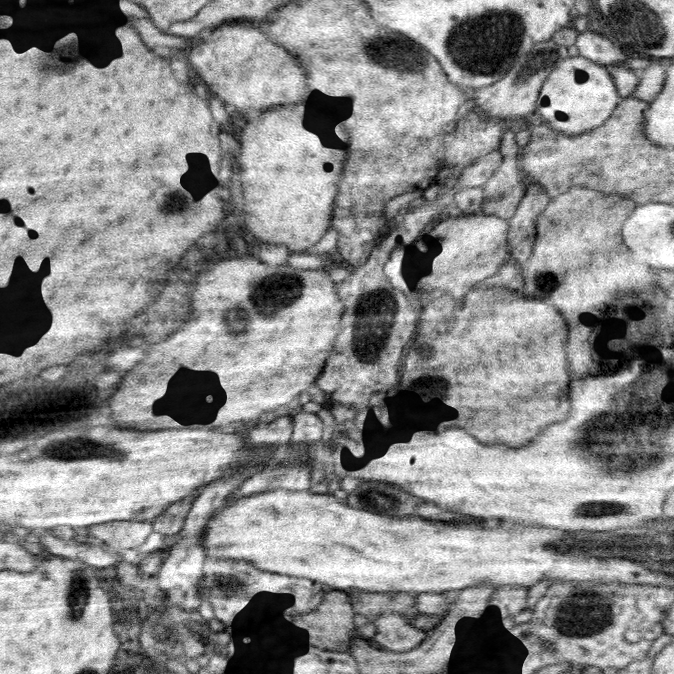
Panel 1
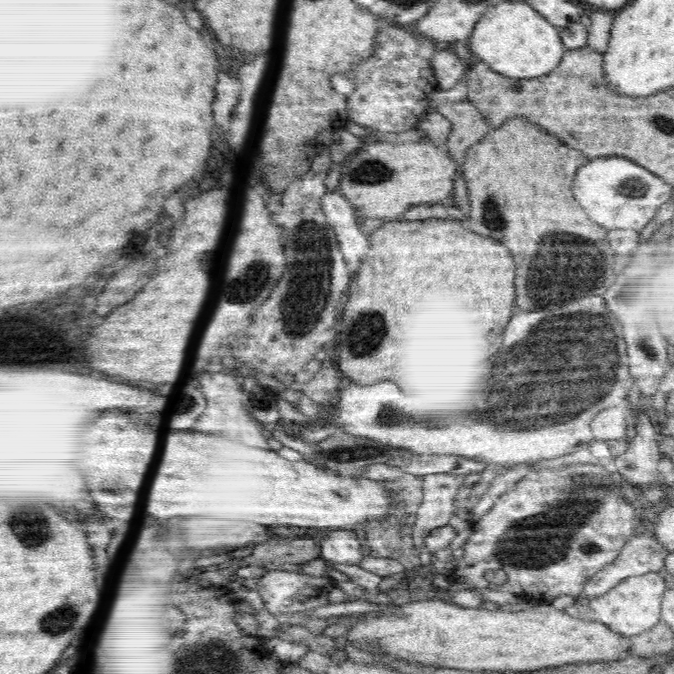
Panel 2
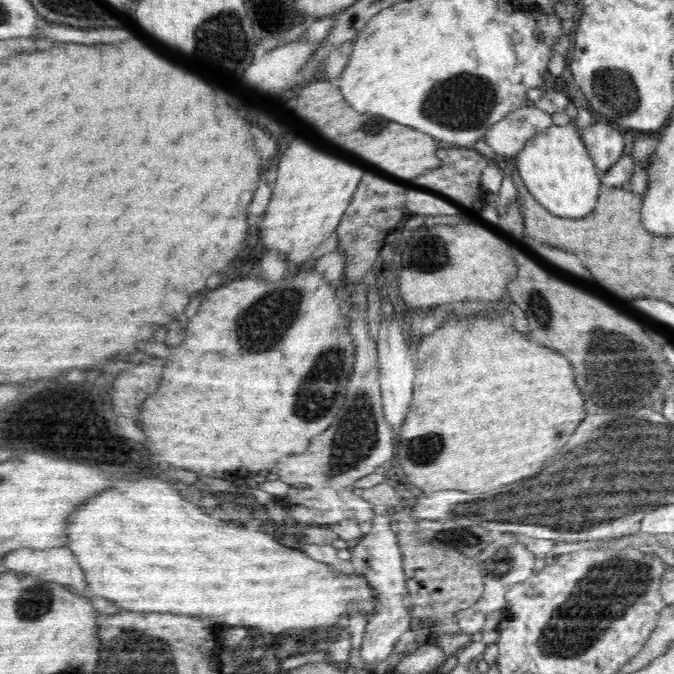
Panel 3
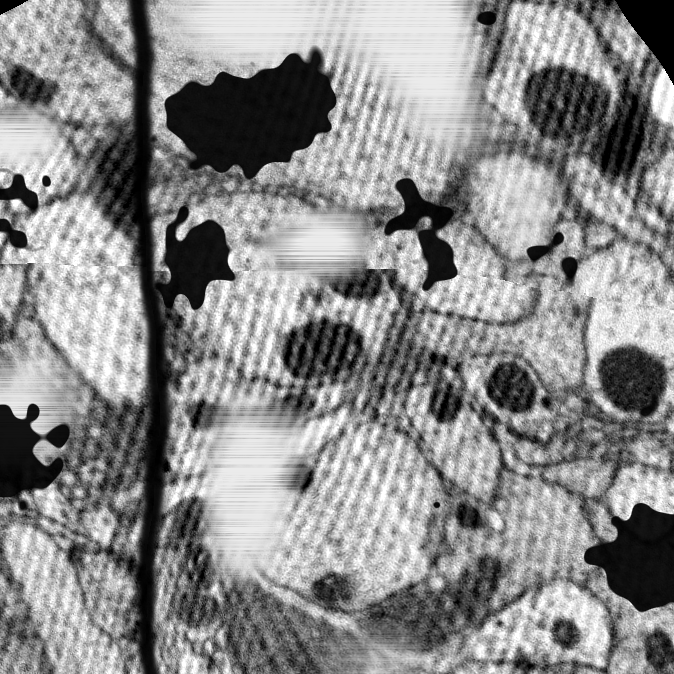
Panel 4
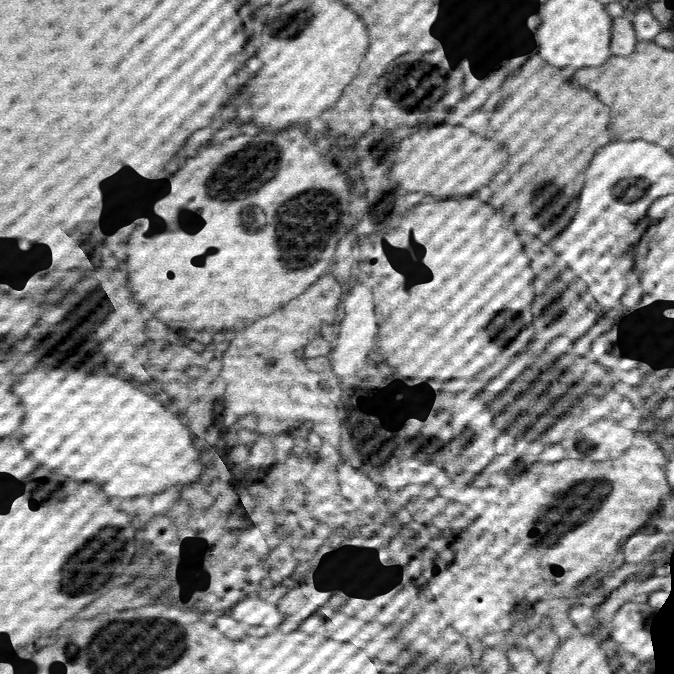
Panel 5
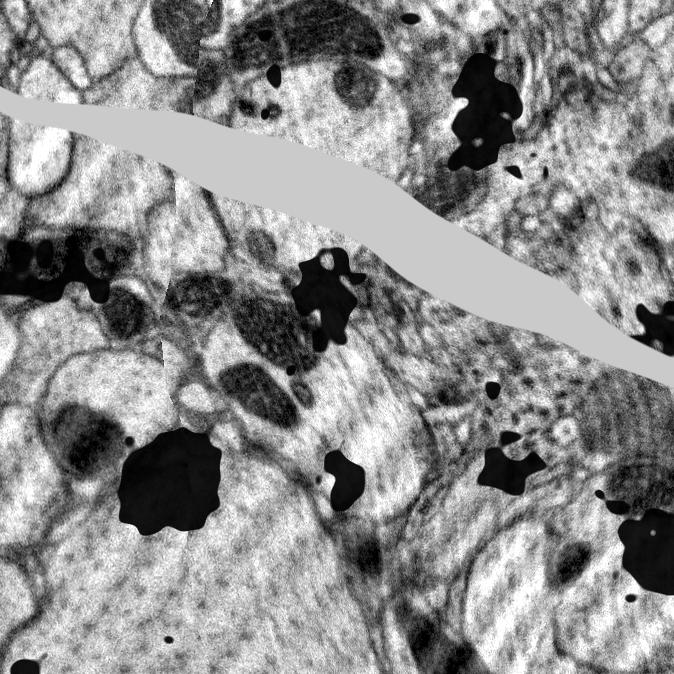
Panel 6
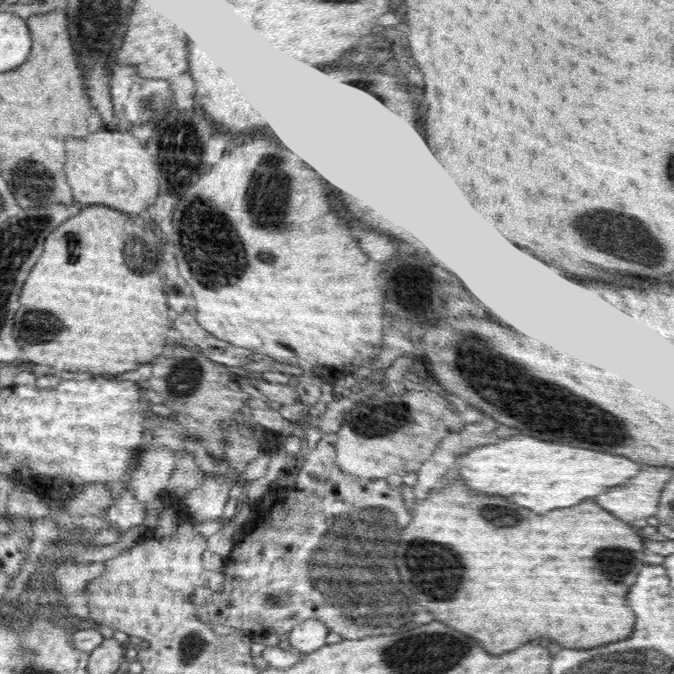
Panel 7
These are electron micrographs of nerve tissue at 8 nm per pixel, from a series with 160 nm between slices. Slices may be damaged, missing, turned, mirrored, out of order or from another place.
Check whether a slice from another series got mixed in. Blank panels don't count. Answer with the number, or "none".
none

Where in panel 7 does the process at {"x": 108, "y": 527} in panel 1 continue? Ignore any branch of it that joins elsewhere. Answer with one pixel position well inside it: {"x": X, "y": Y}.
{"x": 632, "y": 502}

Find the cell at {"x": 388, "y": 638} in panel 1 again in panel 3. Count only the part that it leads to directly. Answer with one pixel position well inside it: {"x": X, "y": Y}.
{"x": 377, "y": 557}

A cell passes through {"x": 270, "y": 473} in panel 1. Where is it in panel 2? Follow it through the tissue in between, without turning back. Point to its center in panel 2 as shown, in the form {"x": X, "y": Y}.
{"x": 228, "y": 419}

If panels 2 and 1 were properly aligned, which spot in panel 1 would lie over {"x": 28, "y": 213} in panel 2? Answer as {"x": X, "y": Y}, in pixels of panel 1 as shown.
{"x": 56, "y": 262}

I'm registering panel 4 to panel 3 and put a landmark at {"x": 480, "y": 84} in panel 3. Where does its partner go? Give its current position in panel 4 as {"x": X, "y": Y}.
{"x": 652, "y": 387}

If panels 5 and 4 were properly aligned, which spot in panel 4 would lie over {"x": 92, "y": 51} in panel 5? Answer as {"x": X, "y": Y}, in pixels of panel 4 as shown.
{"x": 355, "y": 80}

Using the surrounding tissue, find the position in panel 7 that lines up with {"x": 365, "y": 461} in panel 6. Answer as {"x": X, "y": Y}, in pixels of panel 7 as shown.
{"x": 340, "y": 309}

